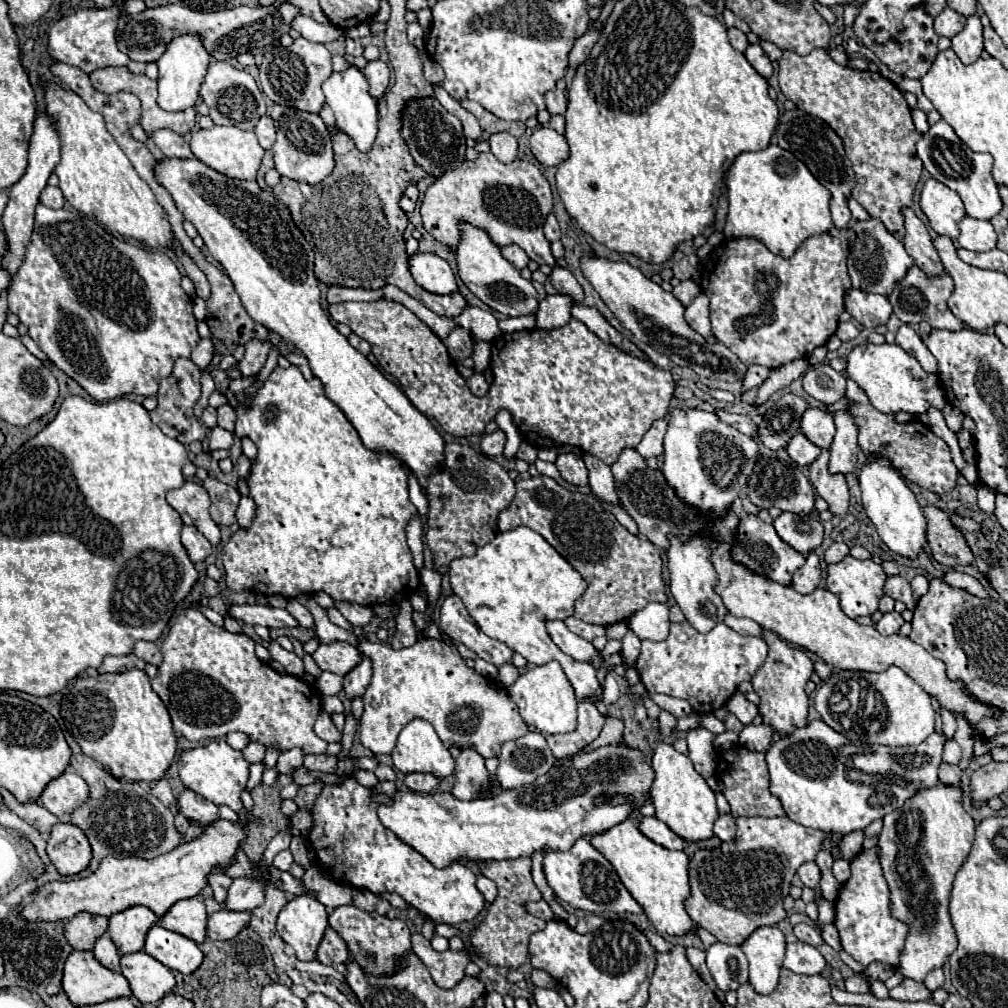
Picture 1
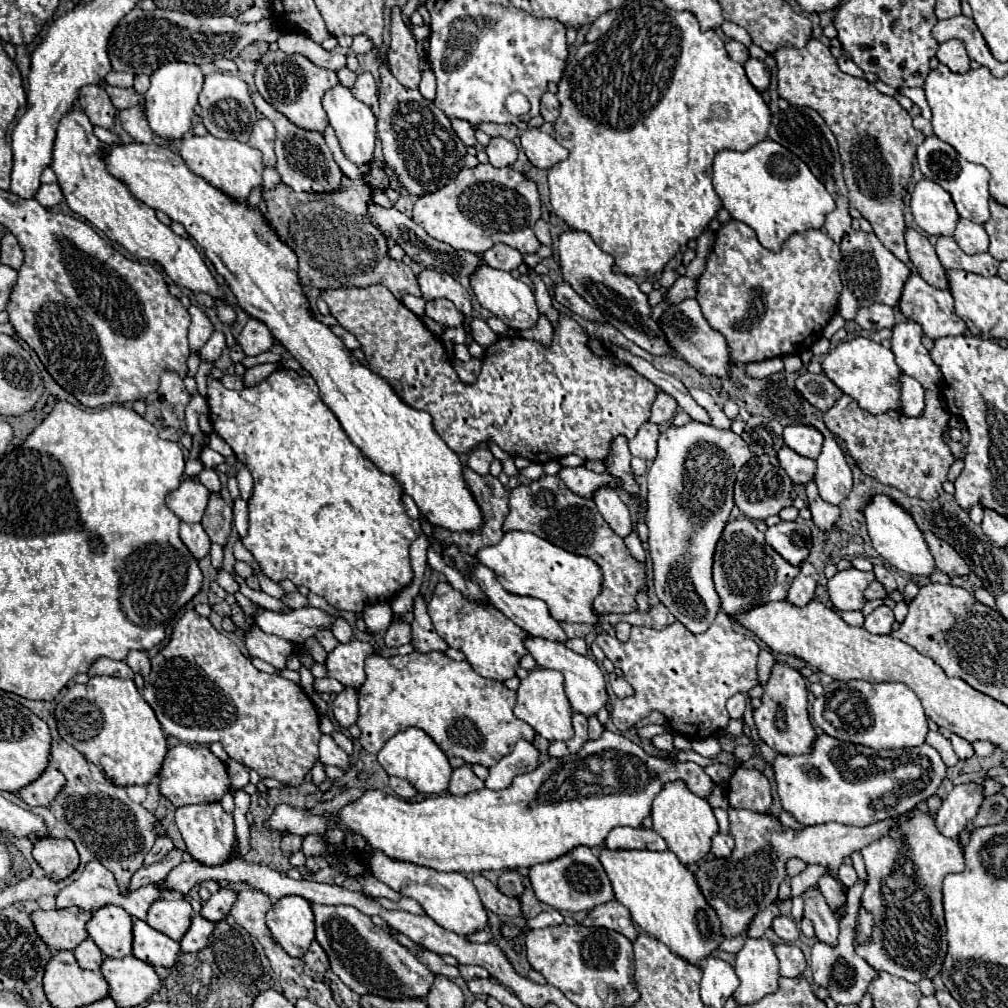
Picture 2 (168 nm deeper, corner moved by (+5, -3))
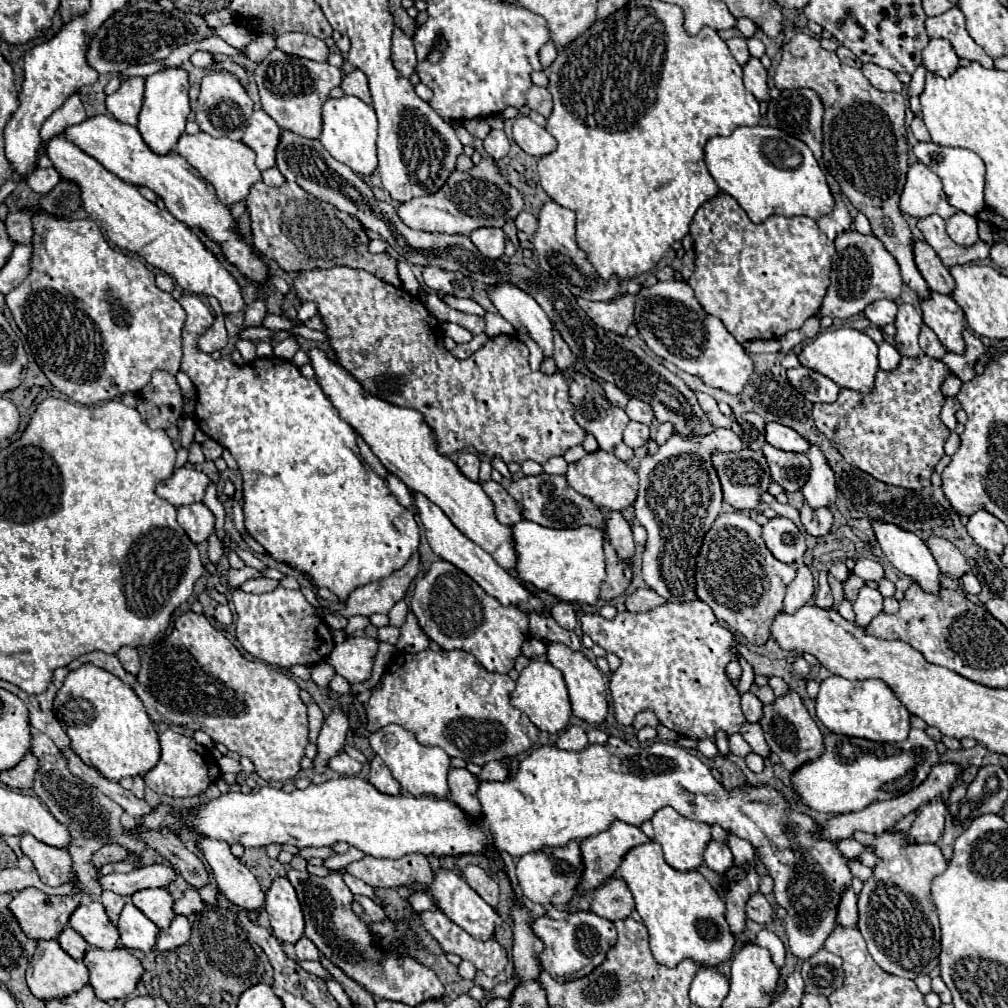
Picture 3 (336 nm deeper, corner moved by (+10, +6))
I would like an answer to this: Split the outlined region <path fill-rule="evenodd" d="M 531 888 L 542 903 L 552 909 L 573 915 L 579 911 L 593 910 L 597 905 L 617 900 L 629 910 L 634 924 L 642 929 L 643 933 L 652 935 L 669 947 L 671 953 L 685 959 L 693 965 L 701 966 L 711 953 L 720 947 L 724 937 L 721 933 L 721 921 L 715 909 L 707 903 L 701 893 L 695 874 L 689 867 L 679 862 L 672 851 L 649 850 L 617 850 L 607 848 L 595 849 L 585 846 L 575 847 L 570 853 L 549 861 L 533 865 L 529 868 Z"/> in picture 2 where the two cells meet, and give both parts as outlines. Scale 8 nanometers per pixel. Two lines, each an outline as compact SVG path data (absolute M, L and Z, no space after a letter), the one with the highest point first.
M575 847L570 853L554 861L533 865L528 873L531 888L537 899L567 915L573 915L579 911L590 911L597 905L615 900L613 888L598 859L598 853L590 847Z
M601 848L598 851L598 859L607 873L615 900L629 910L634 924L638 925L643 933L659 939L677 957L698 966L701 966L704 960L720 947L724 937L721 933L719 916L701 893L695 874L691 873L688 866L680 863L672 851L610 851L610 849Z

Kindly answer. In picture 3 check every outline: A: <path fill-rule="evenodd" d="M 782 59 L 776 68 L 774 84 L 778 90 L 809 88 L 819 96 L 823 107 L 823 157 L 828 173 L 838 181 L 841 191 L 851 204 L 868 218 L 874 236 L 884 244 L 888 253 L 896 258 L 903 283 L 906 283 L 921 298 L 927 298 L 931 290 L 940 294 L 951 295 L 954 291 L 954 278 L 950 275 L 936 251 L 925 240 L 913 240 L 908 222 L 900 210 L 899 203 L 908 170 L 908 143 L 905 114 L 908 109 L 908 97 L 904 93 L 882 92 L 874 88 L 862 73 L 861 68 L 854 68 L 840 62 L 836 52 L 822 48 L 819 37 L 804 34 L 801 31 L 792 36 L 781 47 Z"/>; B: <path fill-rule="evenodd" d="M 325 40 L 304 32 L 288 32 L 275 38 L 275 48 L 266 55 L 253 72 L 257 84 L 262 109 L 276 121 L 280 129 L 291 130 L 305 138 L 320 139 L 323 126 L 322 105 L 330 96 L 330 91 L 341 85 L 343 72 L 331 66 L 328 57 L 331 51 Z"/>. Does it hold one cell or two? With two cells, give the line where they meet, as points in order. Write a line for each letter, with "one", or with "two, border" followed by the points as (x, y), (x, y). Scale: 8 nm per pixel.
A: two, border (913, 240), (912, 254), (915, 266), (931, 289)
B: two, border (275, 48), (281, 49), (285, 53), (299, 55), (314, 61), (327, 61)

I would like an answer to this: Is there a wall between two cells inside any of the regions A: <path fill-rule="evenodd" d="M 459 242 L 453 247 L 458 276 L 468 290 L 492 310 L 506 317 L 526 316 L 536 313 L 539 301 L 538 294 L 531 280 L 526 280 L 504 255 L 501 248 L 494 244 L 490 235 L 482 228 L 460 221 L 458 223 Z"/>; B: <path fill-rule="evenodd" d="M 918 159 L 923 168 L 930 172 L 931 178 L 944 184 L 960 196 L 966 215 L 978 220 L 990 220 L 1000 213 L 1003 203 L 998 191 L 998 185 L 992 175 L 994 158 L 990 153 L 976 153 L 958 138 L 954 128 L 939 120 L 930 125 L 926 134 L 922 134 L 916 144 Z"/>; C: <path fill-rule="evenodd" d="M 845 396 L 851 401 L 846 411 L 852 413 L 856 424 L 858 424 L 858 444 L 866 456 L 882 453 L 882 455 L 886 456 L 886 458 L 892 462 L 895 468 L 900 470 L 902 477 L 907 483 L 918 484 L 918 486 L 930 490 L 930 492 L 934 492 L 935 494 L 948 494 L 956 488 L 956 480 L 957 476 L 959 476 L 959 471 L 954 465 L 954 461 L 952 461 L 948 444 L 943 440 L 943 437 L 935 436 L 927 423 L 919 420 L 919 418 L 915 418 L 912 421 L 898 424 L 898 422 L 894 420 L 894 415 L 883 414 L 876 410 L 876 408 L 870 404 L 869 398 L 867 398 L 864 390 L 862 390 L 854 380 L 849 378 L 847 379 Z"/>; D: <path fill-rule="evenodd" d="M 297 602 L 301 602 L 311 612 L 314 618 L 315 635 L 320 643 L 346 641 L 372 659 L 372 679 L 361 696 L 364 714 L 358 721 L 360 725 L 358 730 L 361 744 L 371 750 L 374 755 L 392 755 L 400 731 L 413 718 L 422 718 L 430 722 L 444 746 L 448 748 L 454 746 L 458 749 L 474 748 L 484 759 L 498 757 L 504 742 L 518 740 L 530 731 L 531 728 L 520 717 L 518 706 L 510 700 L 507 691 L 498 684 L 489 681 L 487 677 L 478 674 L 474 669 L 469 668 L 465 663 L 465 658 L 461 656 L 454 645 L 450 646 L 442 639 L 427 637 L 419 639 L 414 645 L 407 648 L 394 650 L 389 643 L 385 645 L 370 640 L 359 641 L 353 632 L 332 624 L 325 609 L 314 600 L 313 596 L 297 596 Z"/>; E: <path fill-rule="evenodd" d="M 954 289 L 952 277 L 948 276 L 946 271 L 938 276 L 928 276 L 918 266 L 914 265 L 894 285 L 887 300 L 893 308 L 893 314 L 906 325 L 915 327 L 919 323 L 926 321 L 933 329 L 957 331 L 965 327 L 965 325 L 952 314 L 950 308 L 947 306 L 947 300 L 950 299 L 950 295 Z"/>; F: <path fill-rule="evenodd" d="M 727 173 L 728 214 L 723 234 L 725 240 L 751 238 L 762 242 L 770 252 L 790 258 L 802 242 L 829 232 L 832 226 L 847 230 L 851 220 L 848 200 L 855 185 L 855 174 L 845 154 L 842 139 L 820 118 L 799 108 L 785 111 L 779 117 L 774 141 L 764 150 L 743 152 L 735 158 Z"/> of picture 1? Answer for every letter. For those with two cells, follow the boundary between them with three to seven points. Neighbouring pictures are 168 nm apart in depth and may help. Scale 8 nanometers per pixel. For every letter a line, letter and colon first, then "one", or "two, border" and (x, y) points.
A: one
B: one
C: one
D: one
E: one
F: two, border (773, 141), (793, 153), (829, 192), (828, 208), (833, 225)

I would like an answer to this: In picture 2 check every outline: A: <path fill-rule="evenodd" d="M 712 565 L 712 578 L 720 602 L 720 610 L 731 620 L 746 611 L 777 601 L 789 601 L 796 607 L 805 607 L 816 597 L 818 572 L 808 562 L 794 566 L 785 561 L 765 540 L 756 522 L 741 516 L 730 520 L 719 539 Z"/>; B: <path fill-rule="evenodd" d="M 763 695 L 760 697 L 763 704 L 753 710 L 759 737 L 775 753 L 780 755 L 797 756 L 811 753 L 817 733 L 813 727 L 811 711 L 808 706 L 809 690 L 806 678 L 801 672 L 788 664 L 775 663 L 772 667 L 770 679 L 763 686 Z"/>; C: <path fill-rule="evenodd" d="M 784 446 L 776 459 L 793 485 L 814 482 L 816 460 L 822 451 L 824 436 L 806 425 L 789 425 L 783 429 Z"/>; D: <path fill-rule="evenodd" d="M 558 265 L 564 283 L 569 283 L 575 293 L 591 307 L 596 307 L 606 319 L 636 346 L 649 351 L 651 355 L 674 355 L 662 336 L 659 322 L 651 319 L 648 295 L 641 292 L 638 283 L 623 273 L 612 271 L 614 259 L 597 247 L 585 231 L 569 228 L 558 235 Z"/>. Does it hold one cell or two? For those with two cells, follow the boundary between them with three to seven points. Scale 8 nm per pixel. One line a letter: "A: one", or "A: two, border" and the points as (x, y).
A: two, border (800, 566), (796, 576), (790, 583), (786, 599)
B: one
C: two, border (783, 446), (788, 446), (799, 454), (815, 460)
D: one

